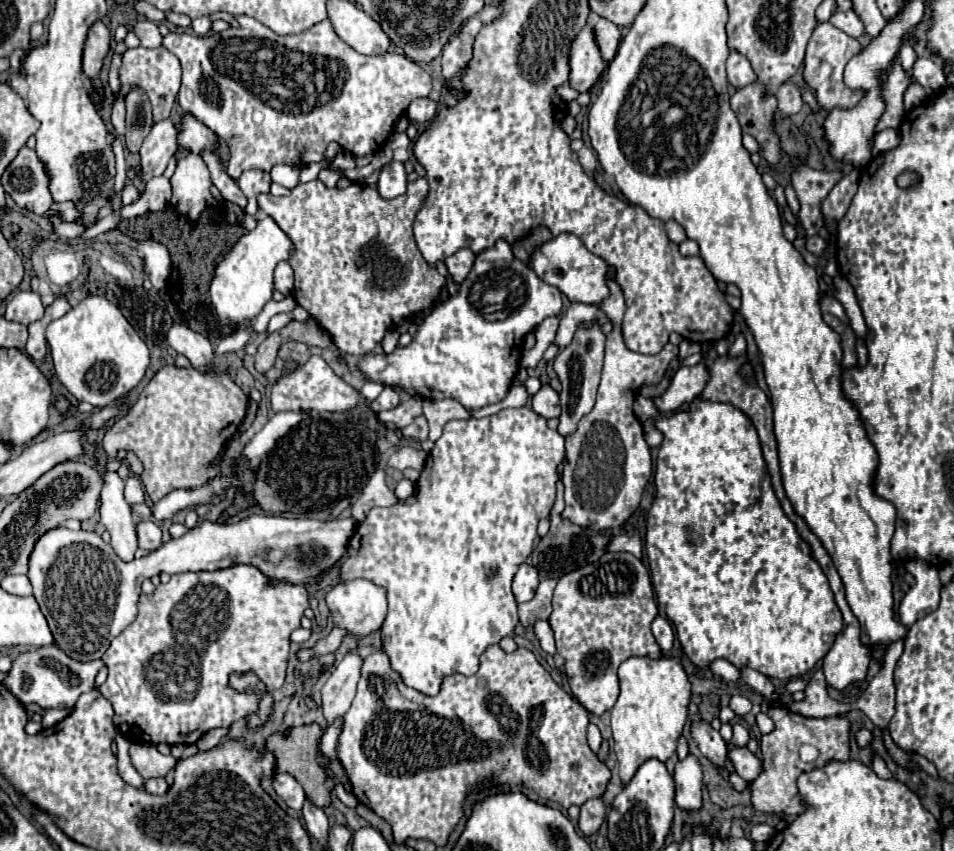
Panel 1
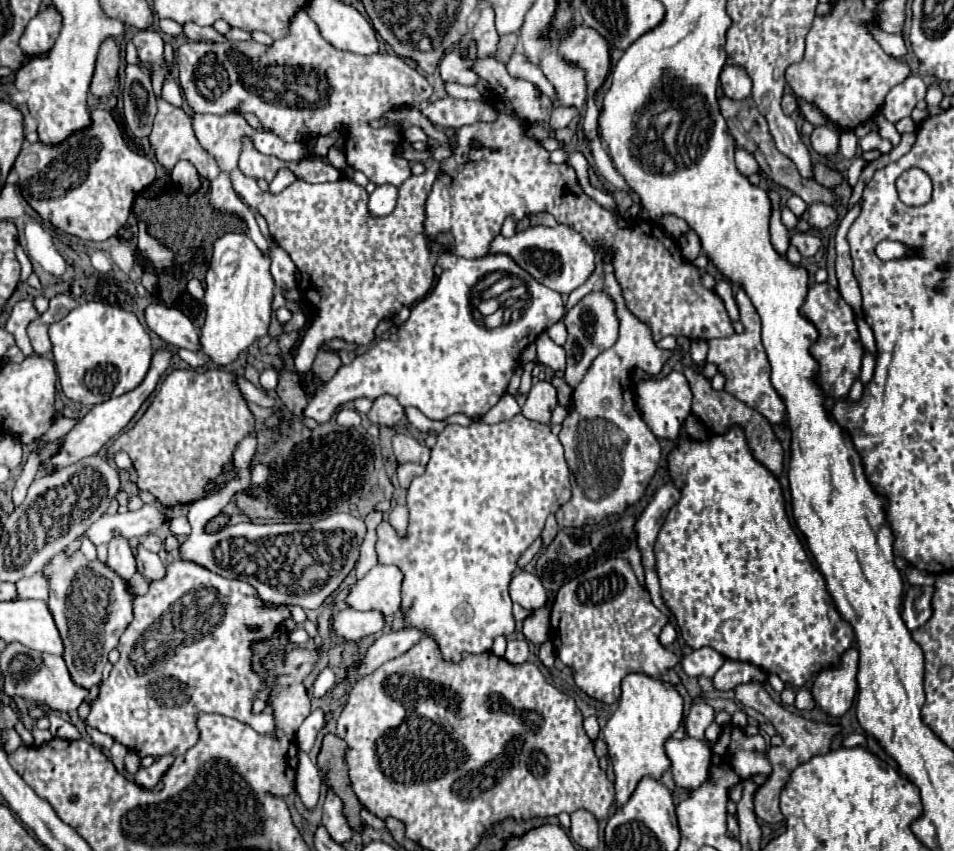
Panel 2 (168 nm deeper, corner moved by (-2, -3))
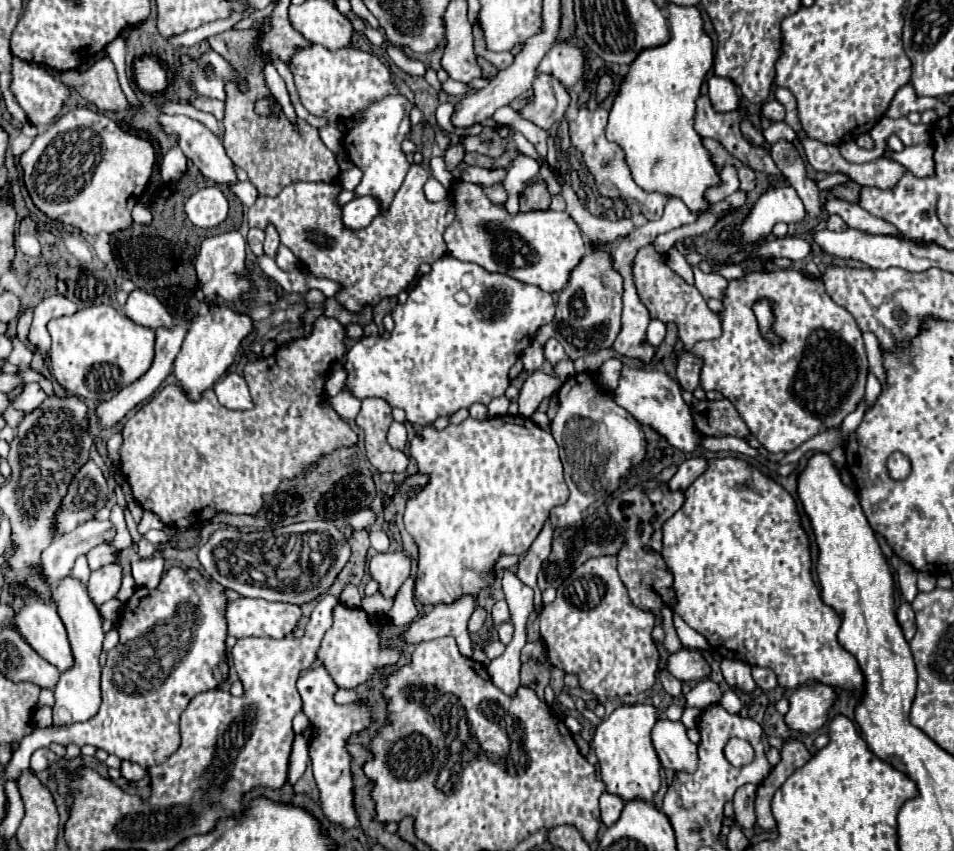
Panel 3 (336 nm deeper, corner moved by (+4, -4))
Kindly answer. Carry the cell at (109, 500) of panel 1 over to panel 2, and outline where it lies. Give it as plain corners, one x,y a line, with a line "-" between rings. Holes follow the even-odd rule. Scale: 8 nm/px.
113,533
113,539
109,541
109,557
107,557
109,567
113,567
113,571
117,571
117,575
121,575
123,579
131,579
137,573
137,565
135,565
135,553
127,541
127,537
123,537
121,533

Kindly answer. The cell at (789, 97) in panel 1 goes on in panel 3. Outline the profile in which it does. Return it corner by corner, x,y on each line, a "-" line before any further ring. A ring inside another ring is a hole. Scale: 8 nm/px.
769,100
761,108
761,116
767,118
767,120
771,120
771,122
779,122
779,120
785,118
785,108
777,100

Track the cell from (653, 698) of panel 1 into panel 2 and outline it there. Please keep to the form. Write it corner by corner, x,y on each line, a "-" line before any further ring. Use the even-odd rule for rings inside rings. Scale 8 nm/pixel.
641,671
623,677
619,707
603,729
615,775
615,799
619,807
631,797
641,777
661,779
665,769
671,767
671,761
665,753
665,741
679,729
681,721
683,697
675,685

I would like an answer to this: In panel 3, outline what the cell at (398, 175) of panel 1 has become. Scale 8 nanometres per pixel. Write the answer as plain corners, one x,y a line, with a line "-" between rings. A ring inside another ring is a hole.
367,196
359,200
351,200
341,208
341,222
347,230
361,230
379,214
379,208
375,208
375,200
367,200

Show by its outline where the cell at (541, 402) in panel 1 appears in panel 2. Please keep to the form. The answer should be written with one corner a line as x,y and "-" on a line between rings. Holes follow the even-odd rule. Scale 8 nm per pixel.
539,381
531,387
527,401
521,409
521,413
527,419
539,421
539,423
549,423
551,421
551,413
557,407
557,391
551,383
547,381

